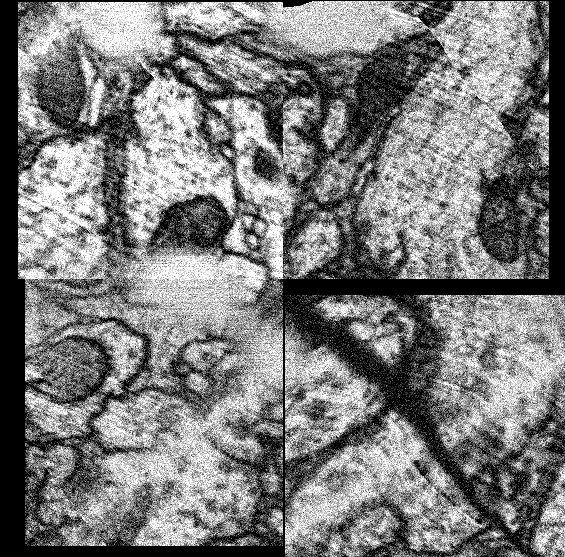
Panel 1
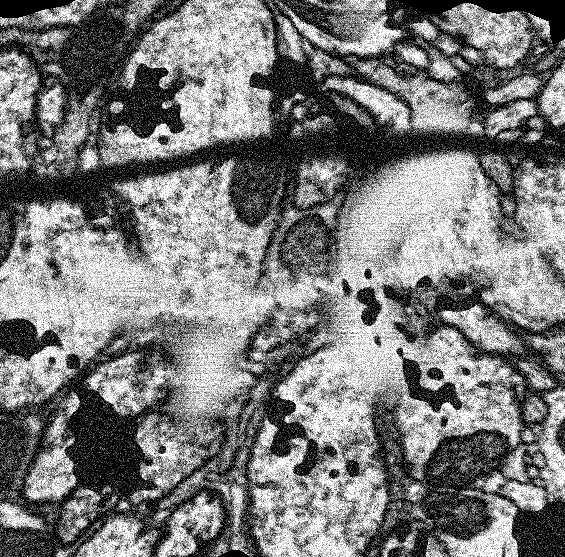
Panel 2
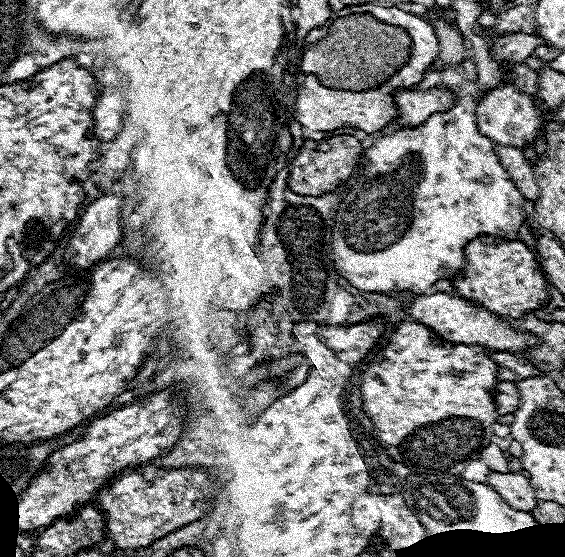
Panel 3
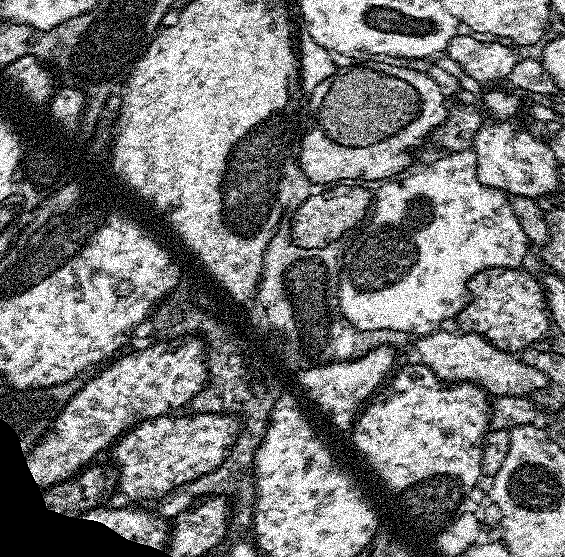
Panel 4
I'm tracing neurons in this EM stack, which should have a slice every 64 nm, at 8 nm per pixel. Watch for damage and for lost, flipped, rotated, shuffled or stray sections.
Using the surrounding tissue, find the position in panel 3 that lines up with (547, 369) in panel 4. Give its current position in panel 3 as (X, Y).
(551, 333)

